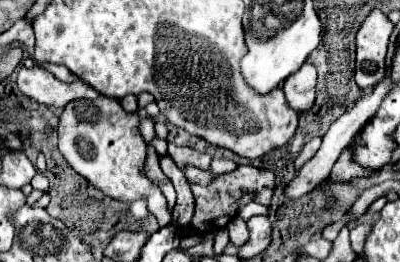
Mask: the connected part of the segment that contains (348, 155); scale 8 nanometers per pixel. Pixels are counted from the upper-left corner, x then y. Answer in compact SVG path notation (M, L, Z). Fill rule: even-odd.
M347 147L347 149L341 153L341 157L337 159L337 163L335 163L335 167L333 167L333 171L331 171L331 177L319 187L319 191L327 197L327 205L331 205L331 203L333 203L331 185L333 185L335 181L353 181L353 179L357 179L357 177L369 177L369 175L373 175L373 171L361 167L361 165L353 159L353 147Z

